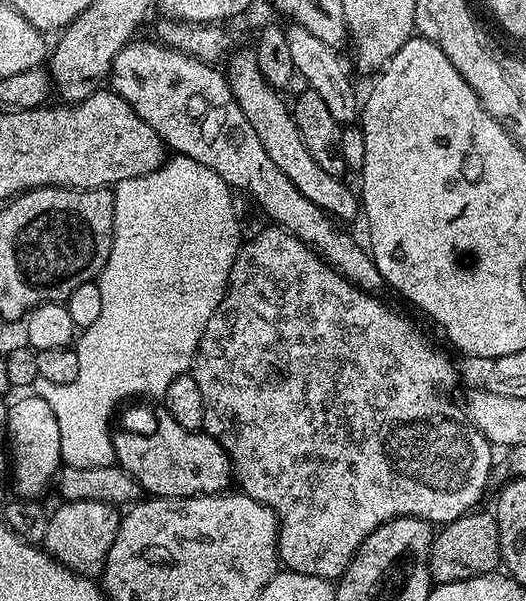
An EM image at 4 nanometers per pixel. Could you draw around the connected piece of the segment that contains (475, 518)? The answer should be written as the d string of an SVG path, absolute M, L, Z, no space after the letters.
M474 509L468 515L459 517L455 521L444 524L434 534L433 544L429 546L429 578L434 584L454 583L455 581L467 581L471 577L491 575L498 570L501 562L499 553L499 529L496 518L482 509Z

